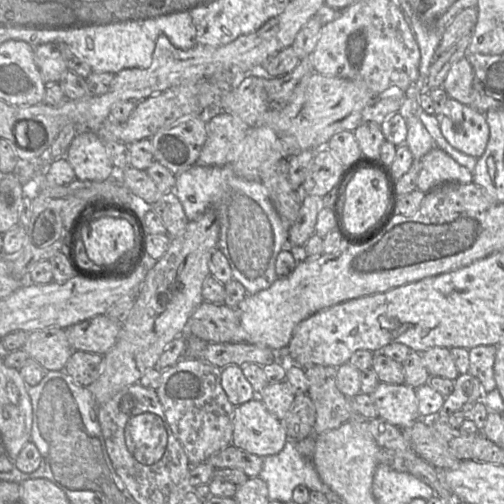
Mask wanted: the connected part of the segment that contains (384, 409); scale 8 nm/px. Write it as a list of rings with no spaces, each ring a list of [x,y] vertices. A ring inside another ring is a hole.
[[[379,382],[369,396],[378,411],[378,418],[398,428],[409,427],[421,419],[416,389],[407,384]]]

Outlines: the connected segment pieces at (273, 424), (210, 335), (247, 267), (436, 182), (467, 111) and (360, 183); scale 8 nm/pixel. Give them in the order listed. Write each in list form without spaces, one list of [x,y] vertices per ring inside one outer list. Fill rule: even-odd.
[[[255,397],[233,412],[232,445],[262,458],[278,454],[288,441],[282,421]]]
[[[207,301],[191,315],[185,334],[208,343],[245,343],[238,308]]]
[[[198,163],[176,175],[173,190],[179,198],[189,221],[197,219],[206,210],[213,209],[217,215],[220,233],[217,248],[226,257],[232,278],[240,282],[247,294],[253,295],[268,289],[278,278],[275,261],[278,254],[288,246],[288,229],[271,202],[267,189],[259,180],[246,180],[237,176],[230,165],[203,166]]]
[[[439,147],[425,154],[420,162],[417,189],[424,193],[444,183],[468,184],[473,182],[473,172],[457,163]]]
[[[448,98],[439,119],[441,133],[453,148],[475,158],[483,155],[490,136],[484,113]]]
[[[373,168],[360,170],[342,188],[343,228],[355,234],[364,232],[383,215],[387,203],[387,182],[383,173]]]

